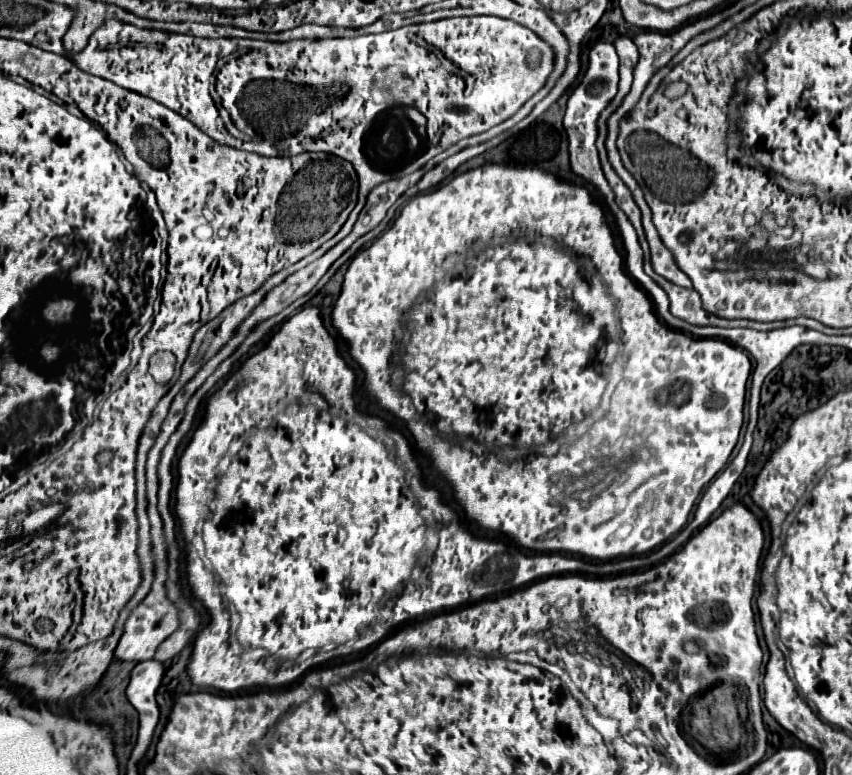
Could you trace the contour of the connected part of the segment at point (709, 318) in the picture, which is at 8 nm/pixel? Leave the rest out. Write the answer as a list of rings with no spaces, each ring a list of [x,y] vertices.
[[[632,222],[632,226],[636,228],[638,232],[638,240],[640,244],[644,246],[644,272],[654,280],[658,282],[660,288],[664,288],[664,292],[668,294],[670,298],[670,312],[684,320],[684,322],[690,322],[694,326],[720,326],[720,328],[752,328],[752,330],[776,330],[776,328],[782,328],[782,326],[790,326],[794,324],[792,320],[786,320],[786,322],[770,322],[770,324],[762,324],[762,322],[754,322],[754,320],[724,320],[724,318],[718,318],[714,314],[706,314],[706,310],[702,308],[700,304],[700,296],[694,292],[694,290],[688,290],[688,288],[680,288],[668,280],[664,280],[662,276],[658,276],[652,266],[650,266],[650,254],[646,250],[646,238],[644,238],[644,230],[642,230],[642,224],[640,222]]]

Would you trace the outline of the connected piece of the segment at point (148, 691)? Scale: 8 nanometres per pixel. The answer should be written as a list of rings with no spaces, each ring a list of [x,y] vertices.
[[[156,660],[138,662],[132,670],[130,684],[126,688],[126,696],[132,702],[132,706],[140,714],[140,730],[138,730],[138,744],[134,750],[148,752],[154,730],[160,722],[160,706],[156,702],[156,692],[162,684],[162,664]]]

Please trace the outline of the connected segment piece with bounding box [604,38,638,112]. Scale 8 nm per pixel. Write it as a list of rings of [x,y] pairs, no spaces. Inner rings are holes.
[[[630,38],[614,40],[614,48],[620,58],[620,82],[618,82],[618,94],[614,96],[614,100],[604,112],[614,112],[618,104],[622,102],[622,98],[628,94],[630,84],[632,84],[632,68],[634,68],[634,62],[638,62],[638,50]]]

